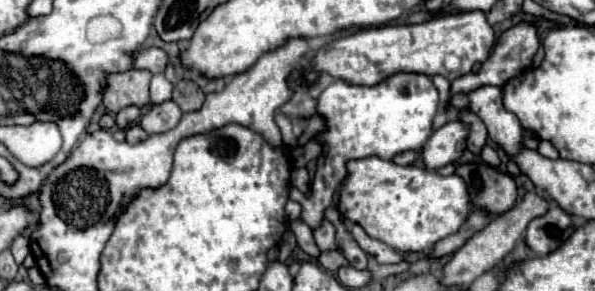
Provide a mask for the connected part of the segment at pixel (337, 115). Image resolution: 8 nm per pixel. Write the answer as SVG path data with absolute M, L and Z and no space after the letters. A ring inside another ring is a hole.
M398 73L374 87L352 85L338 79L322 91L316 111L328 121L328 129L318 137L318 141L328 143L328 155L326 161L318 163L312 193L302 201L302 219L310 229L318 229L324 221L324 211L332 203L334 189L348 177L346 163L350 159L372 155L392 159L398 153L422 149L432 135L432 119L438 111L438 91L430 77L416 73Z

